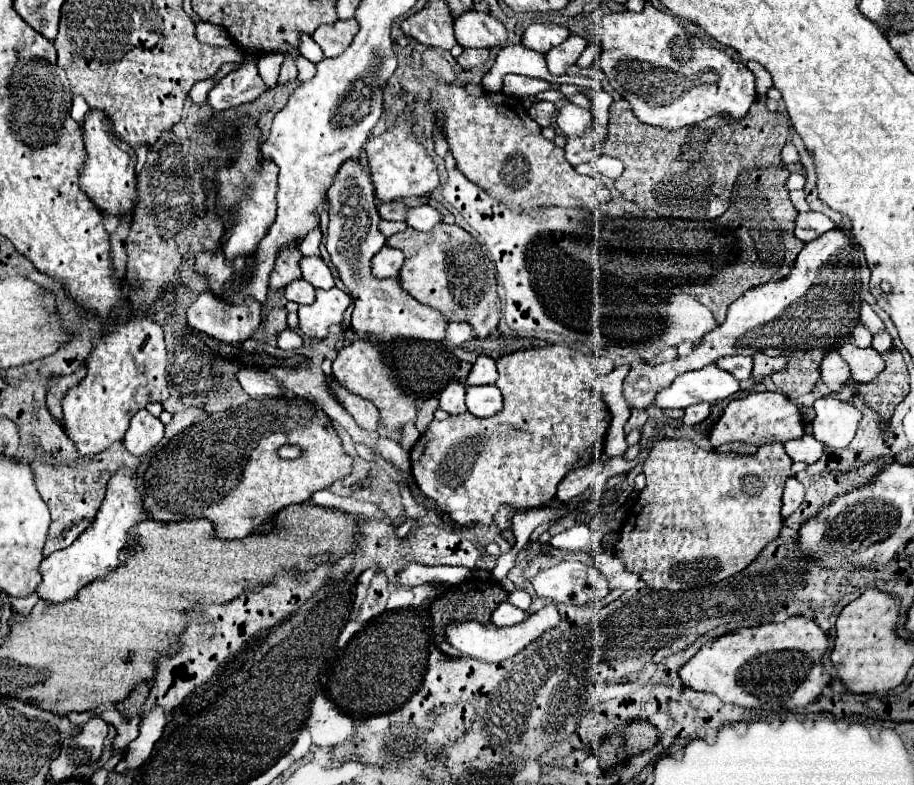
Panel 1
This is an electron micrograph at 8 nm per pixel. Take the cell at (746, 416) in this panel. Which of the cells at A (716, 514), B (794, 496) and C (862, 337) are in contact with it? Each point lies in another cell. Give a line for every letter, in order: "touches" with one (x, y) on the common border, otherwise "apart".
A: touches (771, 443)
B: apart
C: apart

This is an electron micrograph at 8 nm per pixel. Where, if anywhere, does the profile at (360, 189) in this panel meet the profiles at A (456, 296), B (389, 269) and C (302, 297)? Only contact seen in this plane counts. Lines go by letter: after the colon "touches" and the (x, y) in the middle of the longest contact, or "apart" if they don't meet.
A: touches (420, 301)
B: touches (371, 265)
C: apart

